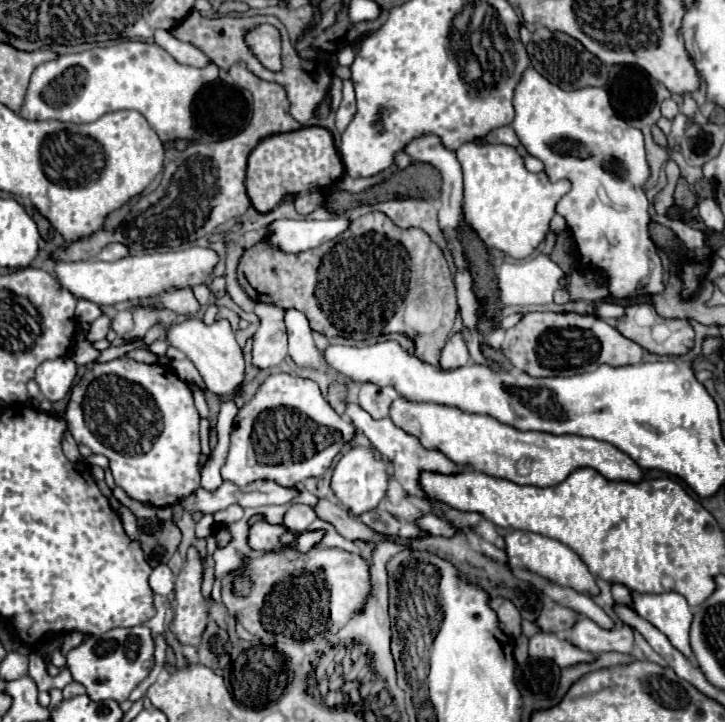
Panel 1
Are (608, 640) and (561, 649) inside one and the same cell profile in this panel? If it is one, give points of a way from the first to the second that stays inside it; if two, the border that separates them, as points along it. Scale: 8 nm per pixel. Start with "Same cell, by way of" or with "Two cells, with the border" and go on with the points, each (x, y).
Two cells, with the border (566, 636), (567, 640), (570, 640), (570, 643), (573, 643), (576, 647), (581, 648), (582, 651), (593, 653), (595, 656)

